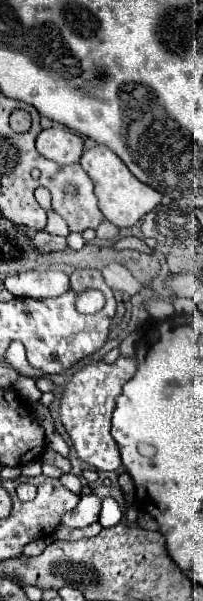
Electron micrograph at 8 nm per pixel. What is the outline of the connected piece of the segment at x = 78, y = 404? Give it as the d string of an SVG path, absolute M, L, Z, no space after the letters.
M119 356L113 364L105 364L99 360L95 364L79 368L63 386L63 394L59 398L59 416L63 428L67 430L79 460L95 470L113 472L121 466L121 456L111 436L111 414L115 398L121 394L123 384L133 378L135 366L135 356Z

